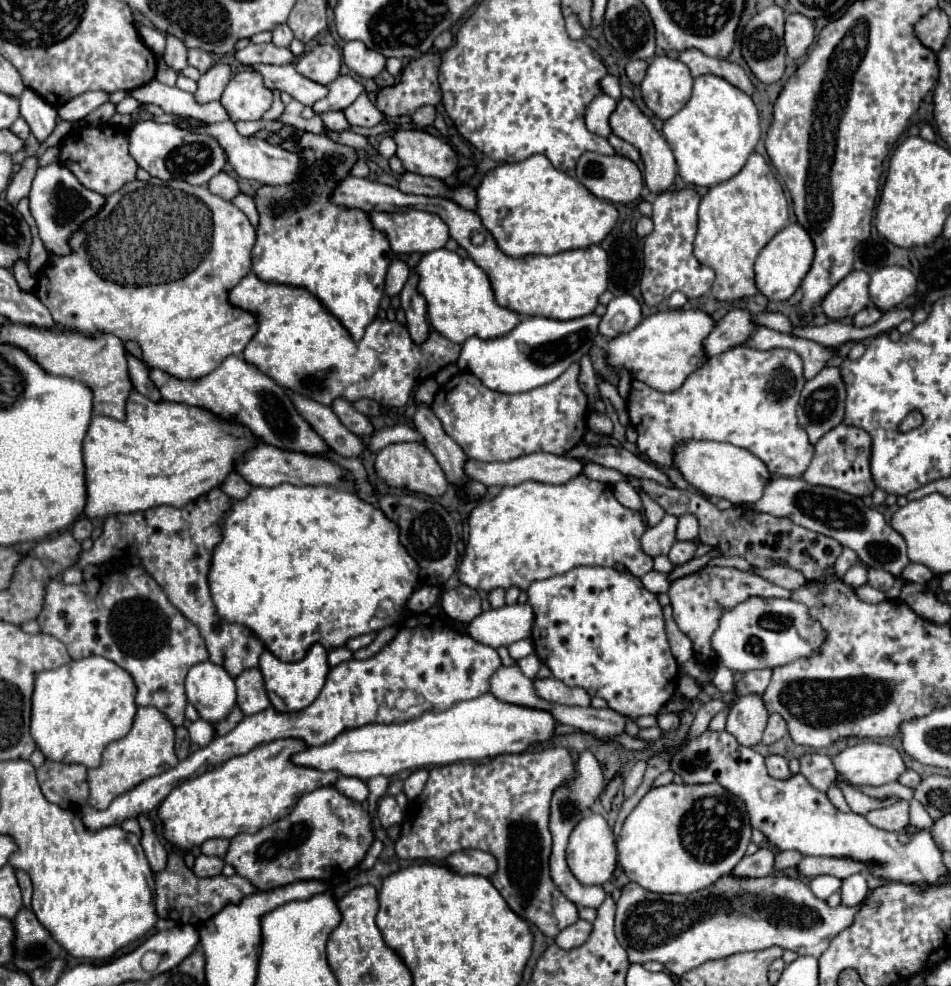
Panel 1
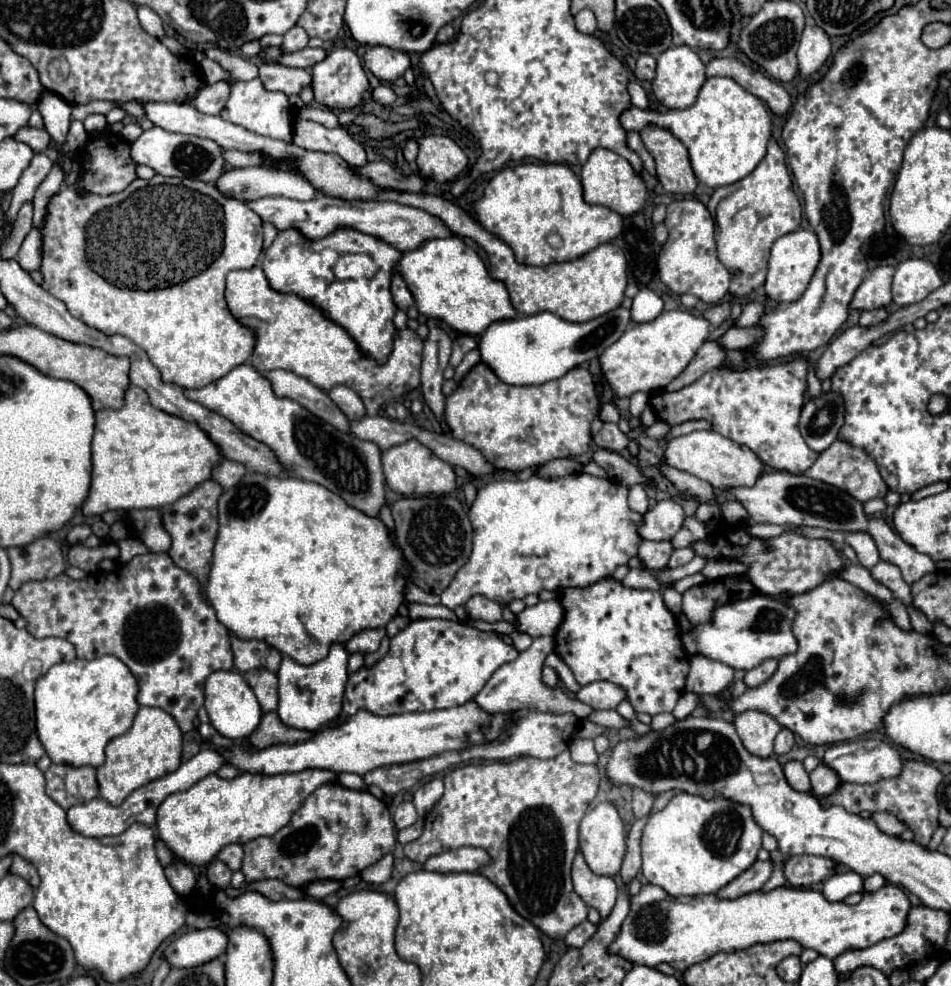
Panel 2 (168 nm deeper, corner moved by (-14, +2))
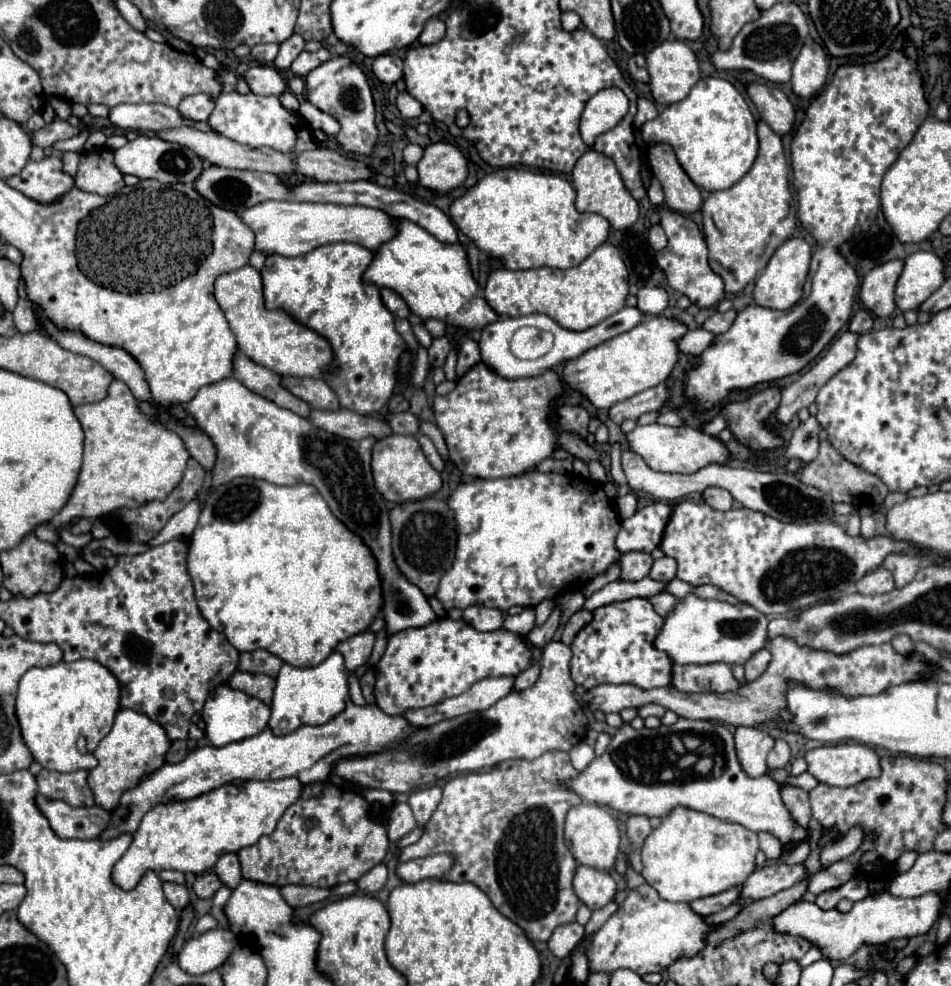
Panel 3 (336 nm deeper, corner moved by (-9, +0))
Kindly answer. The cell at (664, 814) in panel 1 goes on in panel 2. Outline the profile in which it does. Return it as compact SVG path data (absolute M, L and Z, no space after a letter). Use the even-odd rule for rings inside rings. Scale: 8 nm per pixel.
M676 793L662 811L652 813L648 817L642 835L642 873L648 879L648 883L662 887L672 897L710 895L720 891L724 885L728 885L732 879L736 879L740 873L754 865L756 855L762 847L760 837L762 829L754 823L750 809L746 809L744 805L738 805L722 797L706 801L698 795Z

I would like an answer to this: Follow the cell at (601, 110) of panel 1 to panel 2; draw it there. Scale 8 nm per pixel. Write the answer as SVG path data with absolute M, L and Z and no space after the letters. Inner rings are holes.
M708 77L692 107L670 109L666 113L630 107L626 113L622 113L622 127L626 131L642 131L650 123L668 129L684 143L694 175L706 187L732 185L752 173L766 155L766 143L772 135L772 123L766 105L728 77Z

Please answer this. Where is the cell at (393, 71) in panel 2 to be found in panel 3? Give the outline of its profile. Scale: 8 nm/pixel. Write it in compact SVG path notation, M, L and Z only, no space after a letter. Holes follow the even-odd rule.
M393 53L379 55L373 61L373 73L379 81L391 85L397 79L401 79L401 75L403 75L403 59L399 55L393 55Z

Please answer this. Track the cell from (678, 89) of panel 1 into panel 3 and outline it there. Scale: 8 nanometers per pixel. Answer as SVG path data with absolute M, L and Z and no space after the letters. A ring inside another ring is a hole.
M671 39L647 55L647 71L651 75L651 95L659 105L685 99L691 87L701 79L695 53L683 41Z

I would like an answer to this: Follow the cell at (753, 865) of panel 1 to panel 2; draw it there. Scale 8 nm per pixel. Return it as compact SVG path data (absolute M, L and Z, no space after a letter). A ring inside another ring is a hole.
M756 861L746 873L738 875L734 881L722 887L716 895L720 899L738 899L752 891L758 891L768 881L770 873L772 873L772 861Z

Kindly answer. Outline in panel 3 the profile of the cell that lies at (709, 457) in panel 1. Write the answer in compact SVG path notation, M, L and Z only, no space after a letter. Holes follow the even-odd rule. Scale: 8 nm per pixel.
M637 425L631 433L627 433L631 451L641 455L645 463L655 471L669 471L669 473L693 473L701 467L707 467L709 463L725 465L731 459L731 451L725 447L725 443L717 441L715 437L693 429L693 427L665 427L665 425Z

